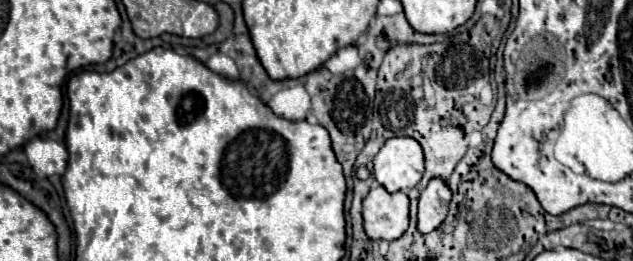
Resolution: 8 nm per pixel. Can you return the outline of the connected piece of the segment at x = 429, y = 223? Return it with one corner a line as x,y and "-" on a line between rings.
432,179
428,187
420,195
418,203
418,231
420,233
430,233
438,229
448,213
448,203
450,203
450,189
444,181

